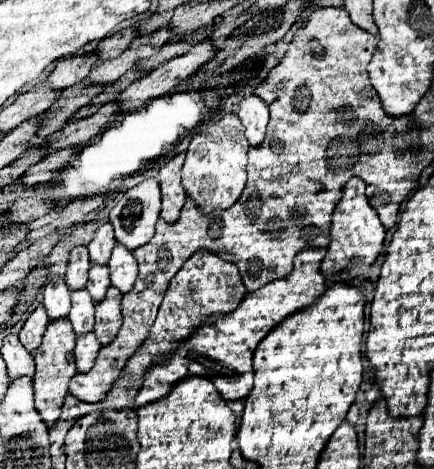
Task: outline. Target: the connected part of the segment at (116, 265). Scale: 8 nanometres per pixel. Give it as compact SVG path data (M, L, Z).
M116 244L116 248L112 250L108 268L110 268L112 286L116 286L122 294L130 292L138 276L138 264L132 252L128 252L128 248L122 248L122 244Z

